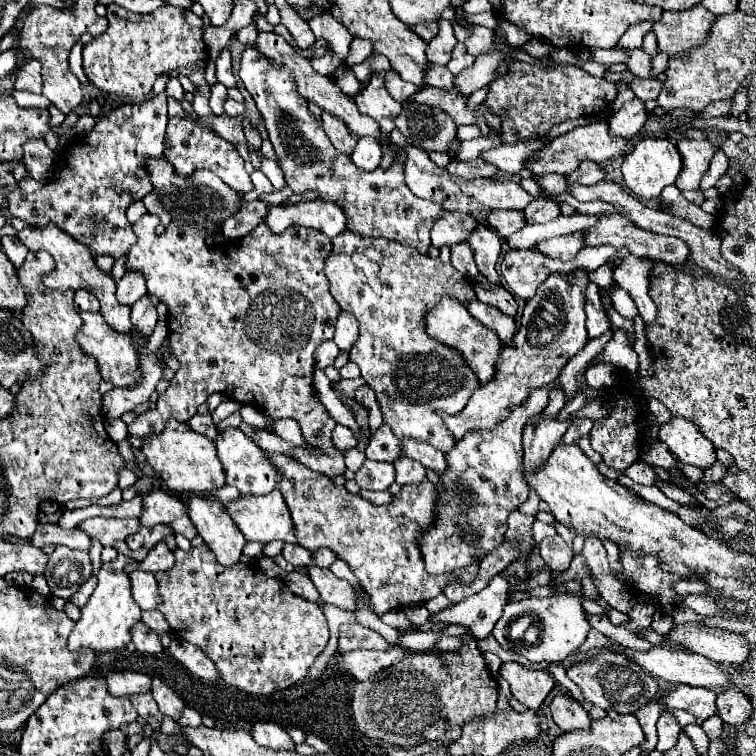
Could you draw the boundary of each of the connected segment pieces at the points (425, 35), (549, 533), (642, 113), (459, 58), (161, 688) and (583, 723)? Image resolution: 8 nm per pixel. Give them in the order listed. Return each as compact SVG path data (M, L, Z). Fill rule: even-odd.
M422 21L418 25L412 27L424 41L432 41L436 35L438 35L438 23L434 21Z
M534 521L534 527L532 527L532 531L534 531L534 537L536 537L536 541L542 541L544 537L554 537L556 535L556 529L552 527L552 525L546 525L546 523L542 523L542 521Z
M634 97L632 101L624 103L616 113L612 113L612 117L608 121L610 133L616 137L620 135L624 139L630 139L644 127L646 117L648 117L648 111L646 111L644 101Z
M456 43L456 47L454 47L454 51L452 51L452 59L450 59L450 63L446 65L454 75L458 75L460 71L464 71L466 67L470 67L474 63L474 57L466 51L466 47L464 47L464 43Z
M154 679L154 681L152 681L152 697L156 699L158 709L160 709L164 715L172 717L174 721L180 721L182 711L184 711L184 703L182 703L182 699L180 699L168 685L164 685L160 679Z
M558 695L552 699L550 705L552 719L554 723L566 733L566 731L578 731L578 729L588 729L590 727L590 717L588 711L574 701L570 695Z

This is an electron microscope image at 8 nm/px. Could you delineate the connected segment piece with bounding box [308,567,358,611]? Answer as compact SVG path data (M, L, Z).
M308 567L308 575L326 603L332 603L344 611L356 609L358 593L350 583L338 579L330 569L324 567Z

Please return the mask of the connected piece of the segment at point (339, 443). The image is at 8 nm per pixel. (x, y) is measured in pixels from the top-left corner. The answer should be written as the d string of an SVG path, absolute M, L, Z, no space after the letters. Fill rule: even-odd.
M336 425L336 427L332 429L332 441L334 441L334 445L336 445L340 451L356 445L356 439L354 439L352 431L350 431L348 427L344 427L344 425Z

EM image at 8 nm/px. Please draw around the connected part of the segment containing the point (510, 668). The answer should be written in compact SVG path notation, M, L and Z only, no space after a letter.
M514 661L502 663L500 675L510 683L512 695L532 711L536 711L542 705L546 695L556 685L548 671L544 671L544 669L534 671L520 663L514 663Z

